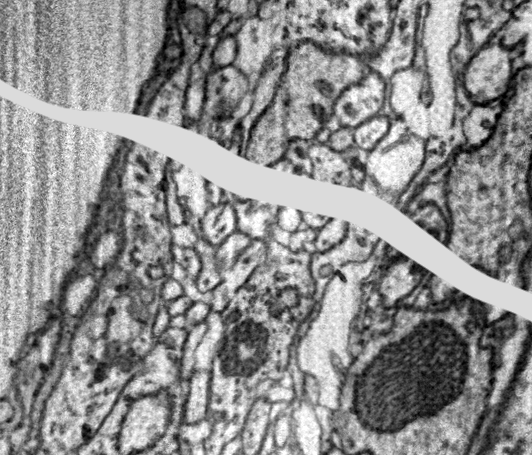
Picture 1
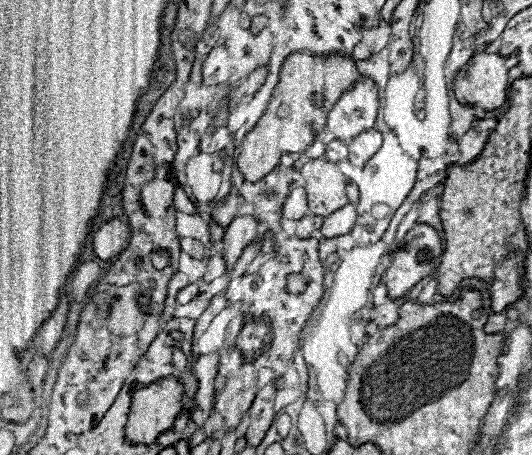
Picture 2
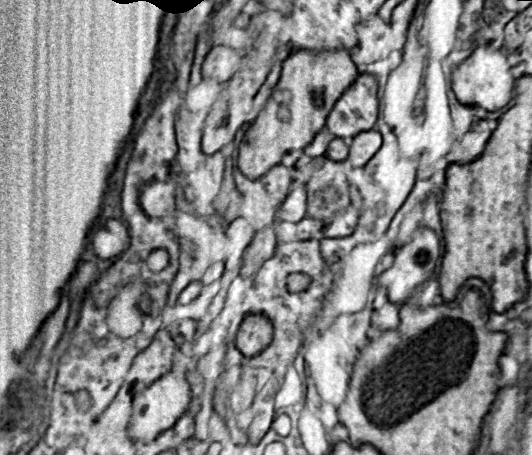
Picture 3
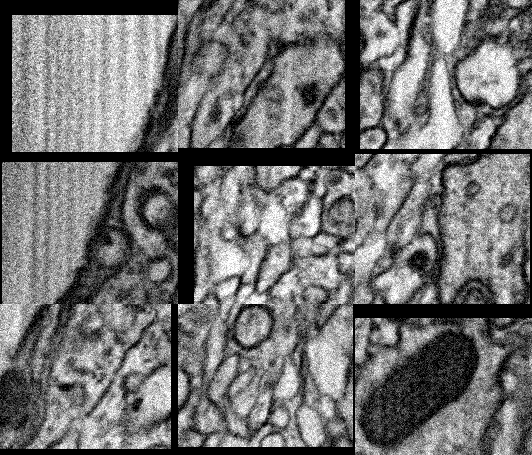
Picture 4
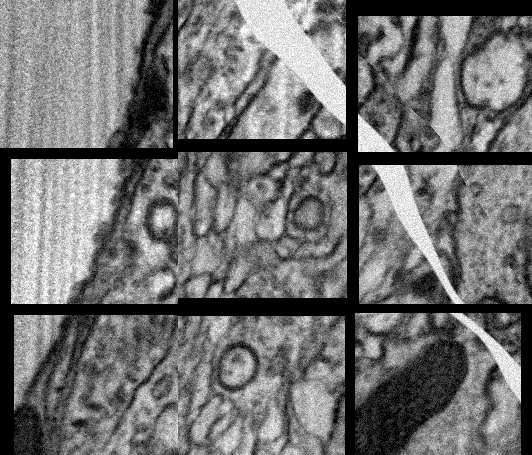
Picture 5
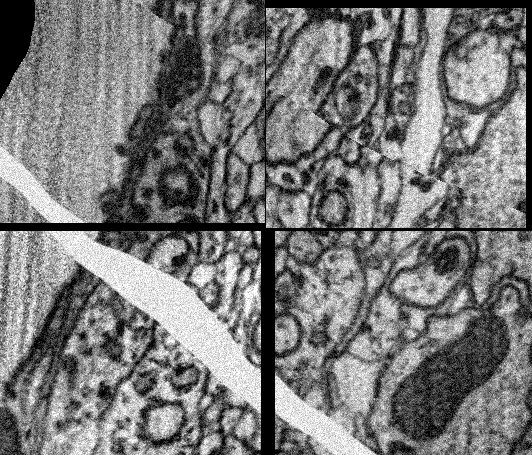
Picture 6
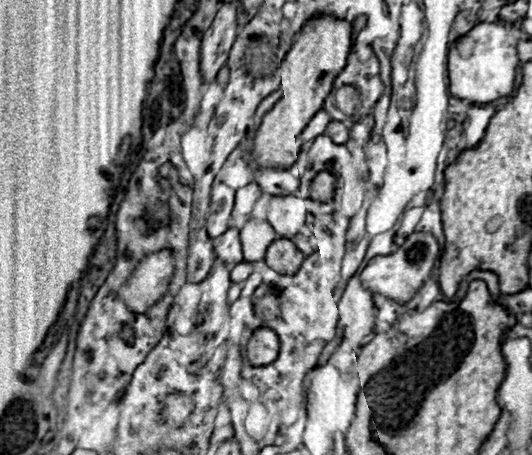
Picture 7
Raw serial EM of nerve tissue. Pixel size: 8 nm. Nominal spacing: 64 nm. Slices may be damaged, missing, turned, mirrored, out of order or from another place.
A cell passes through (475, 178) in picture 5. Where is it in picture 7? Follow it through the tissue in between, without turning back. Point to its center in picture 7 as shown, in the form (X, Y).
(495, 180)

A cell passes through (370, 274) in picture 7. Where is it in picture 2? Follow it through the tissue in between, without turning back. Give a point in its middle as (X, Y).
(422, 248)

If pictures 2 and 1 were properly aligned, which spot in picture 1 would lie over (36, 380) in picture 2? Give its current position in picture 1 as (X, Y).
(30, 393)

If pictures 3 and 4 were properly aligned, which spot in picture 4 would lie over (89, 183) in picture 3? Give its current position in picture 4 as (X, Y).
(91, 193)

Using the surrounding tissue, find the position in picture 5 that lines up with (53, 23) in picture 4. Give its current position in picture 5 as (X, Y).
(41, 14)

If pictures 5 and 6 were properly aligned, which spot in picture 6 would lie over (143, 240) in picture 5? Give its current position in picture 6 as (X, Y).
(156, 203)

